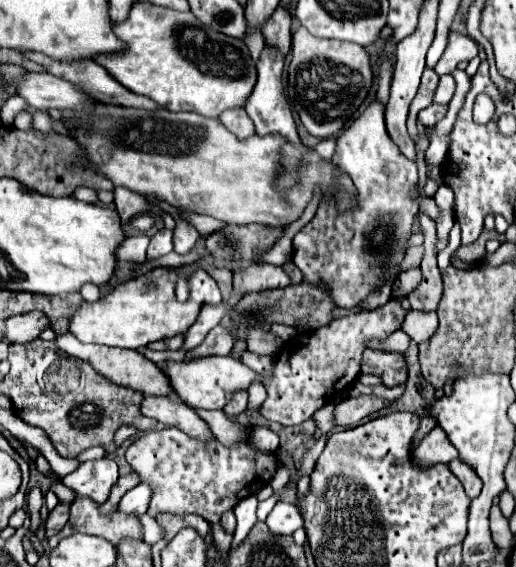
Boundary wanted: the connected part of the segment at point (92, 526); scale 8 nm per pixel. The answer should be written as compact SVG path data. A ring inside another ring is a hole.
M76 498L70 506L70 520L58 532L48 540L50 548L56 548L56 544L72 534L92 534L102 536L114 546L120 544L122 538L134 538L142 540L142 526L136 516L120 516L120 512L112 512L110 516L102 516L98 512L98 504L92 504L88 498Z

